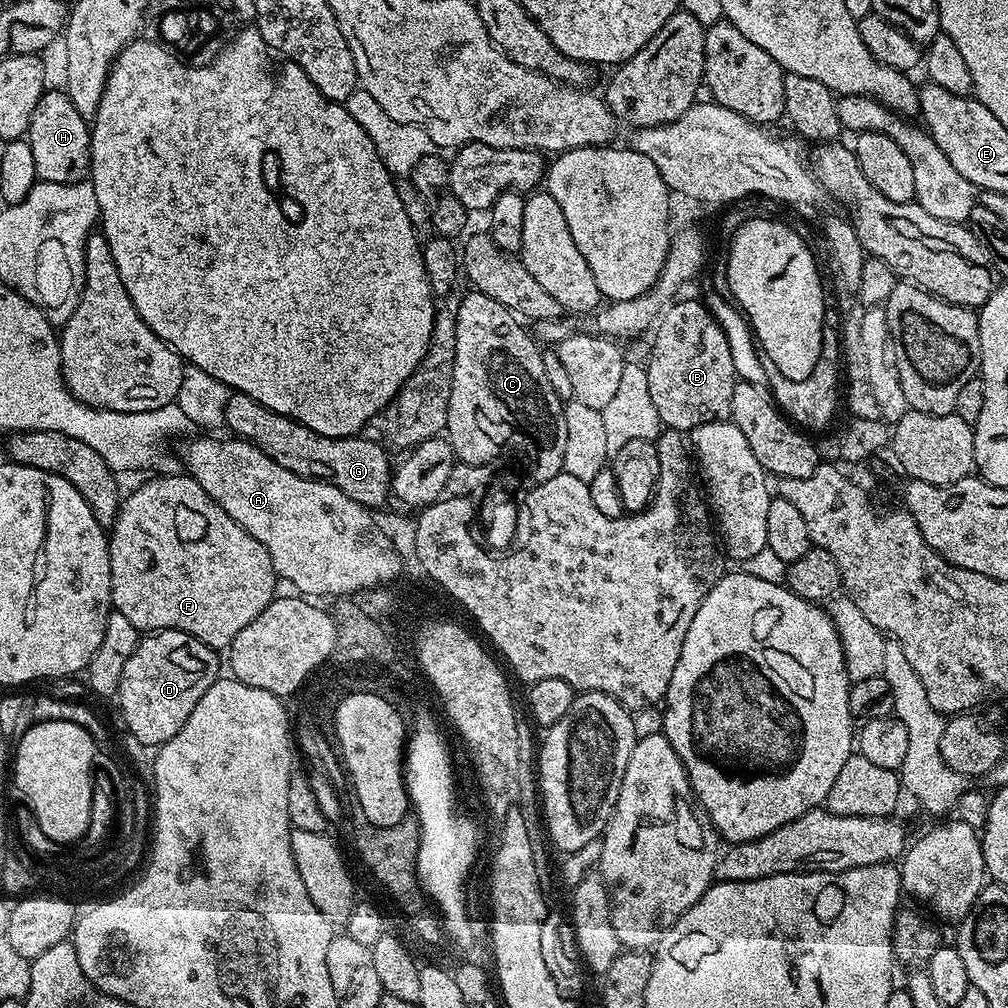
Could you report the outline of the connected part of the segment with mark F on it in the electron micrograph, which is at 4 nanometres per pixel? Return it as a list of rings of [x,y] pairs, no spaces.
[[[160,474],[157,477],[157,480],[146,481],[141,488],[134,489],[129,496],[127,493],[121,499],[120,508],[116,511],[116,520],[107,533],[112,607],[115,611],[122,613],[134,627],[140,629],[141,633],[160,632],[163,628],[182,630],[186,634],[198,638],[198,642],[202,642],[206,646],[217,650],[227,649],[228,645],[234,642],[238,630],[242,630],[242,626],[250,626],[250,622],[254,622],[254,618],[258,618],[258,614],[262,614],[262,610],[266,610],[266,606],[270,606],[270,602],[277,595],[278,577],[270,562],[270,554],[266,554],[266,546],[262,546],[262,542],[258,542],[258,538],[254,538],[245,528],[238,526],[238,522],[234,522],[234,518],[230,518],[230,514],[226,514],[226,510],[222,510],[222,506],[218,506],[218,502],[214,502],[214,498],[210,498],[210,494],[206,494],[206,490],[202,490],[202,486],[198,486],[198,482],[191,476]]]

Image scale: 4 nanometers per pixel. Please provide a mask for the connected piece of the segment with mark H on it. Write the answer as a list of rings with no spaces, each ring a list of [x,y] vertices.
[[[46,90],[42,98],[38,98],[38,106],[34,106],[26,139],[34,158],[37,177],[41,181],[76,184],[89,175],[92,167],[92,134],[89,121],[78,114],[78,110],[74,110],[74,102],[70,102],[67,91],[59,91]]]

